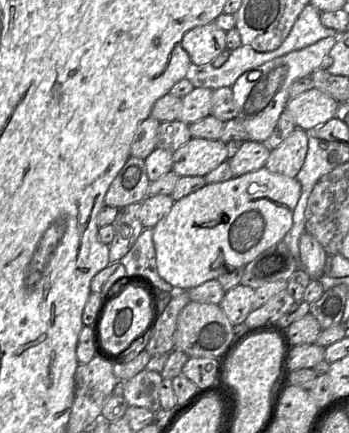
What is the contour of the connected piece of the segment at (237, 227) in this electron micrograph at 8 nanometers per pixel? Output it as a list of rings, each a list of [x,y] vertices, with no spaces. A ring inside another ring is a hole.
[[[264,166],[227,181],[206,184],[174,202],[170,212],[153,228],[157,270],[176,291],[188,291],[222,274],[244,267],[259,254],[282,241],[293,226],[293,213],[301,195],[296,177],[270,172]]]

